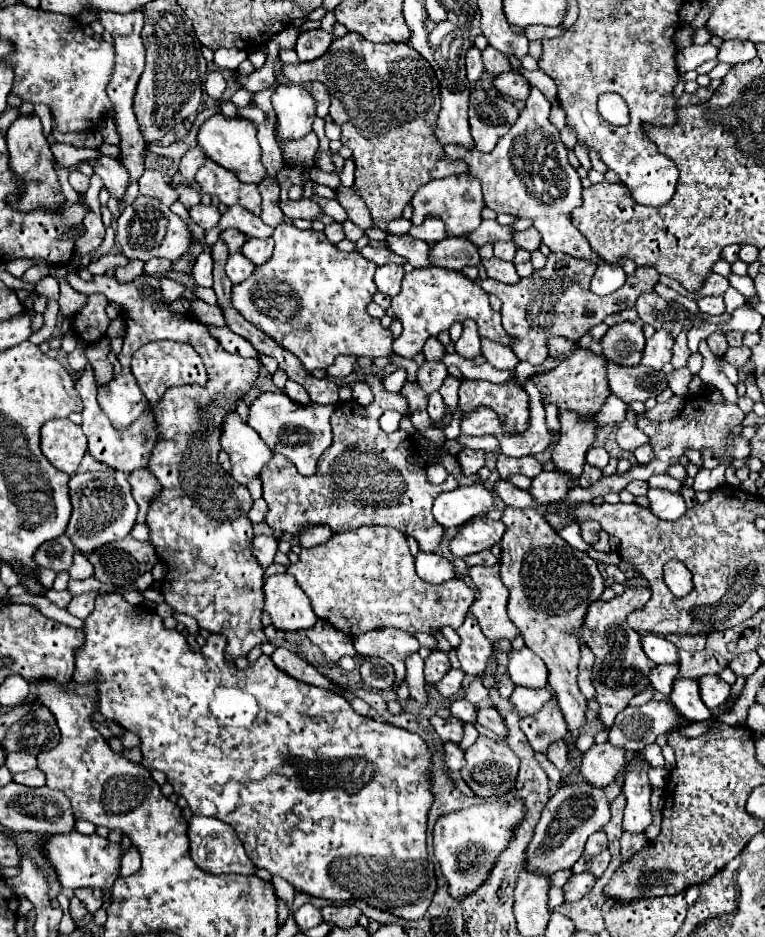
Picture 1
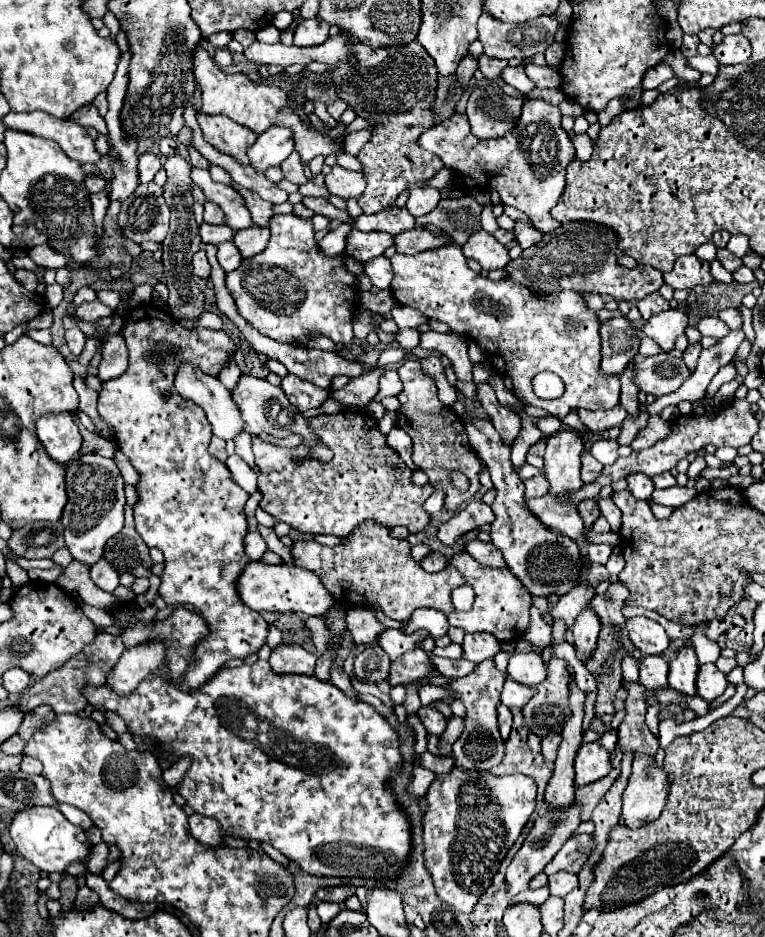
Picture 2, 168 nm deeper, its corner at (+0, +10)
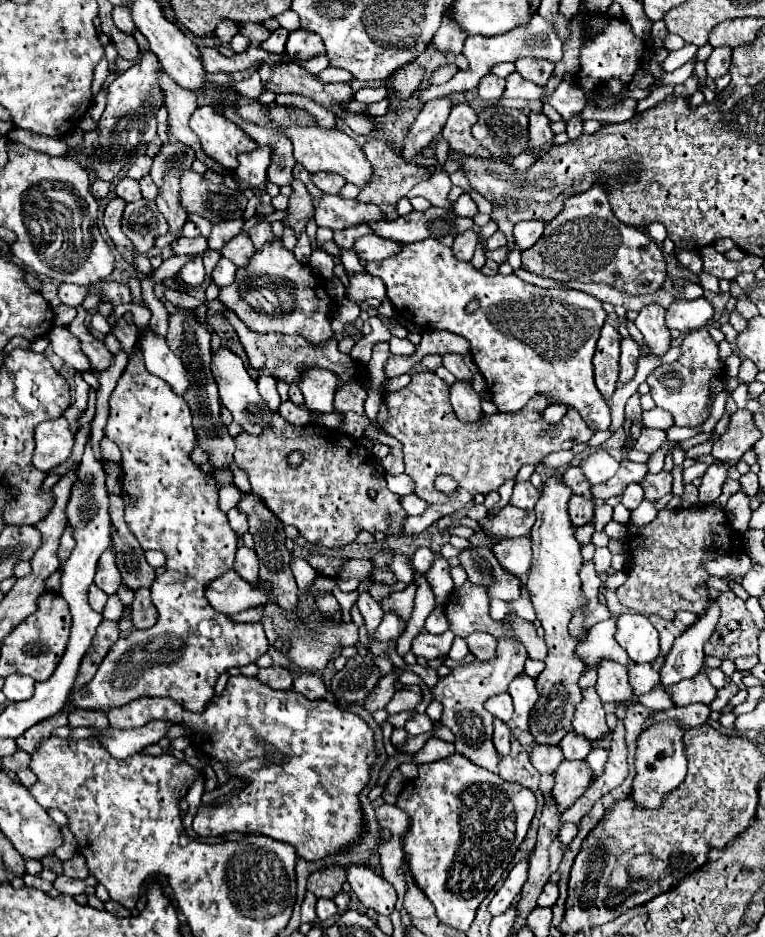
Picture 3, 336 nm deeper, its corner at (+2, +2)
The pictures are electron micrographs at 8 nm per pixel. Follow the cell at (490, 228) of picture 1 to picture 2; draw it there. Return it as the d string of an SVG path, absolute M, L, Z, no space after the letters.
M464 194L460 198L440 200L436 210L432 210L422 218L416 218L416 226L436 224L458 246L462 246L468 240L468 236L472 236L472 232L482 230L480 214L482 206L476 204L476 200L472 200L470 194Z

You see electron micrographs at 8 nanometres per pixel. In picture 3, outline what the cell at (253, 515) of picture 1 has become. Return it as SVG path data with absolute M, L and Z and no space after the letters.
M232 508L226 516L228 516L228 522L230 522L230 526L234 528L234 532L236 532L238 536L242 536L244 532L248 532L248 520L246 520L246 514L242 514L242 512L238 512L236 508Z

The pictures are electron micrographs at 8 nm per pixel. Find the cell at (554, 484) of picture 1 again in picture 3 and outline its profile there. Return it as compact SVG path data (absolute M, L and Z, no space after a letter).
M518 482L514 486L514 494L510 498L510 504L516 508L524 508L524 510L532 510L534 504L538 502L540 492L530 484L530 482Z

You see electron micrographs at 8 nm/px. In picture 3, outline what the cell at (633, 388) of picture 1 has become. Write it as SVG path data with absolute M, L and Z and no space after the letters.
M706 328L688 332L684 336L680 348L682 348L682 354L676 362L662 364L648 376L648 386L650 386L650 394L656 402L656 406L662 410L668 410L672 414L676 426L698 428L710 416L710 400L712 400L710 380L716 374L720 374L720 370L724 376L724 360L720 360L718 344L710 338Z

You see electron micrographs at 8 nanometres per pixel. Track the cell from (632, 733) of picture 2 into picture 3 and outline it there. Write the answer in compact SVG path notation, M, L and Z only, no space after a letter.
M604 658L598 666L596 692L598 692L602 702L618 700L618 702L622 702L622 708L626 708L632 700L632 688L628 682L626 666Z

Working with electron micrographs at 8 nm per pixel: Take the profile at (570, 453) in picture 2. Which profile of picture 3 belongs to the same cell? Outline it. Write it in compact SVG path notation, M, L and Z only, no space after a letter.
M552 476L542 488L542 496L534 508L536 524L532 526L532 568L528 572L526 590L528 598L536 610L536 618L542 622L544 638L548 644L546 668L536 678L536 688L540 698L530 716L530 734L538 744L560 744L560 740L572 730L574 708L582 700L578 678L586 670L582 658L574 652L582 642L576 636L570 636L568 624L578 608L586 606L586 596L582 596L578 570L582 566L580 544L574 538L574 526L568 518L568 500L572 492L562 484L560 478Z

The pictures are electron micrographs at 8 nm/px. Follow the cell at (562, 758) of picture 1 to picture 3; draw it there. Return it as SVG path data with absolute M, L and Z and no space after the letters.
M536 744L530 752L530 762L540 774L552 774L562 760L564 760L564 756L562 756L562 750L558 746Z

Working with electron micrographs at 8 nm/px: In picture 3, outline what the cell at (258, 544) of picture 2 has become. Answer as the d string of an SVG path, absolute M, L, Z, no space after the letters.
M238 548L236 552L236 562L234 562L234 572L246 580L248 584L258 586L258 556L252 548Z

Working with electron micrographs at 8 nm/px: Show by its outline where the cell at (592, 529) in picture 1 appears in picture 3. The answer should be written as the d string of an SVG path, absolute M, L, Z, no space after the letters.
M572 496L568 502L568 514L574 526L584 526L594 518L594 504L588 496Z

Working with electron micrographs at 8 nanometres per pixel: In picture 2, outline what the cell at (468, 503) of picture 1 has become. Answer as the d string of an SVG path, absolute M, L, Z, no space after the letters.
M434 490L434 494L424 504L424 510L432 516L432 514L440 512L442 508L444 508L444 492L442 490Z

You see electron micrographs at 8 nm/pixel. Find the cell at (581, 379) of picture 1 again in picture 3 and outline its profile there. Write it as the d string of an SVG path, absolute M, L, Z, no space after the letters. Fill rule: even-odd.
M434 238L404 244L402 250L394 256L378 262L368 262L366 270L384 280L386 294L398 318L414 322L424 330L450 330L454 334L464 336L470 342L470 352L480 374L486 380L490 400L496 404L500 412L516 412L524 408L536 392L546 392L554 400L574 406L592 430L608 430L610 408L594 384L592 368L592 356L596 350L596 340L606 320L606 312L602 308L602 302L594 296L564 286L530 286L516 274L484 276L470 262L456 260L452 250ZM474 296L478 296L480 308L474 314L466 314L464 308Z

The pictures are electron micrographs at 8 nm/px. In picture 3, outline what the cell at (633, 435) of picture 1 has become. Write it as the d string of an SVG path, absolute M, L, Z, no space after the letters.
M622 338L620 342L620 382L628 382L632 380L634 372L636 372L636 364L638 364L638 356L640 356L640 346L636 344L634 338Z

